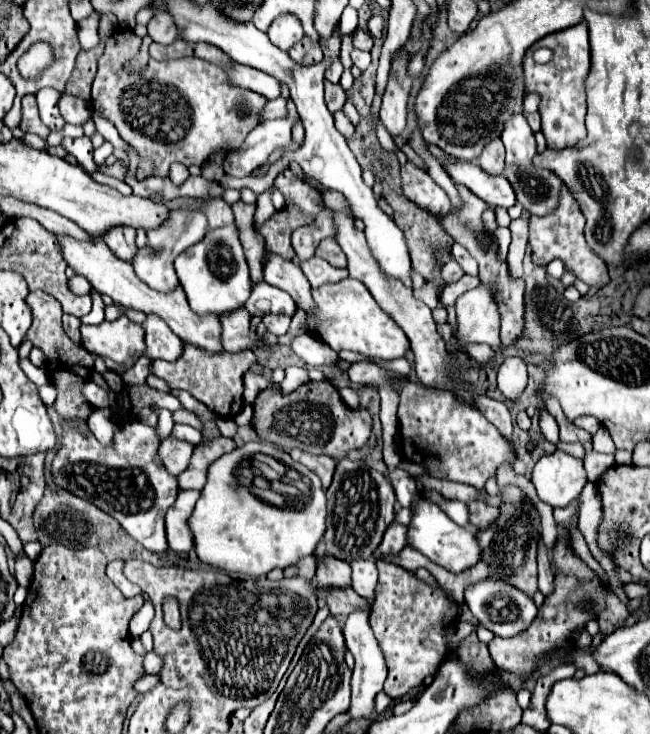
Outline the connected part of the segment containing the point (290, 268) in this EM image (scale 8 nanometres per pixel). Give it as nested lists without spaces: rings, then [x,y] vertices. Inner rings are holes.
[[[272,255],[268,259],[268,263],[264,265],[264,281],[280,287],[282,291],[290,293],[292,299],[296,301],[298,309],[306,311],[308,315],[314,313],[316,303],[312,301],[312,293],[310,293],[310,283],[304,277],[302,269],[294,263],[294,261],[286,261],[280,255]]]

